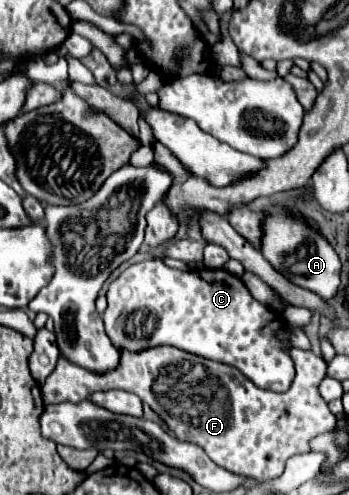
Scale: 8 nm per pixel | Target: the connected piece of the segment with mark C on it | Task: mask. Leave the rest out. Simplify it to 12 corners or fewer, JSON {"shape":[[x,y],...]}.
{"shape":[[130,265],[104,325],[118,349],[172,345],[294,381],[280,311],[226,269]]}

